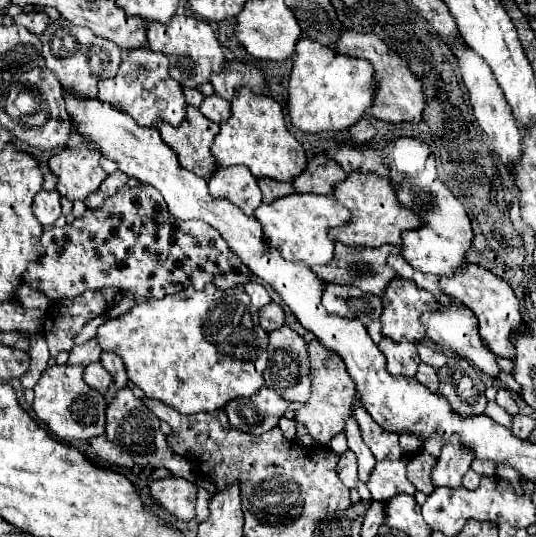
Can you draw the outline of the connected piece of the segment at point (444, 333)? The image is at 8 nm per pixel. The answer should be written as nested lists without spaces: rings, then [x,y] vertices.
[[[441,306],[435,312],[425,312],[421,316],[421,324],[425,326],[427,338],[443,352],[453,352],[459,354],[461,358],[473,362],[477,368],[481,368],[483,372],[487,372],[489,376],[497,376],[499,374],[499,366],[495,362],[495,354],[491,354],[489,348],[485,348],[481,336],[479,336],[479,326],[477,326],[477,318],[475,314],[471,314],[469,308],[465,306]]]

